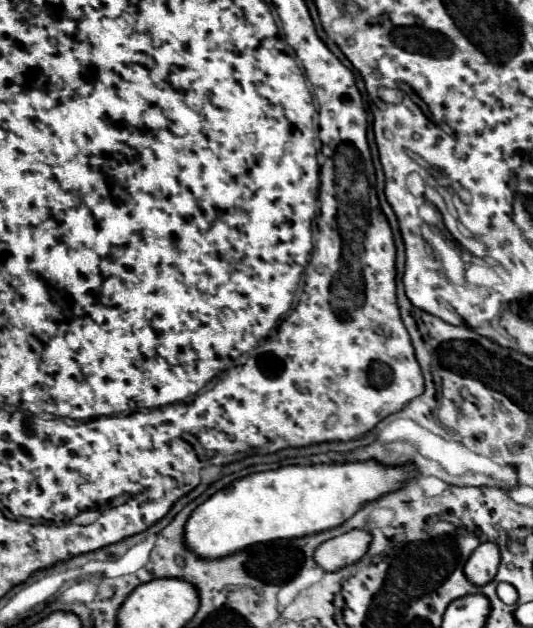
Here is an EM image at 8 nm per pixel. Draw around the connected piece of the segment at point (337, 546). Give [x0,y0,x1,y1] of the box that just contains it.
[314,529,372,571]

